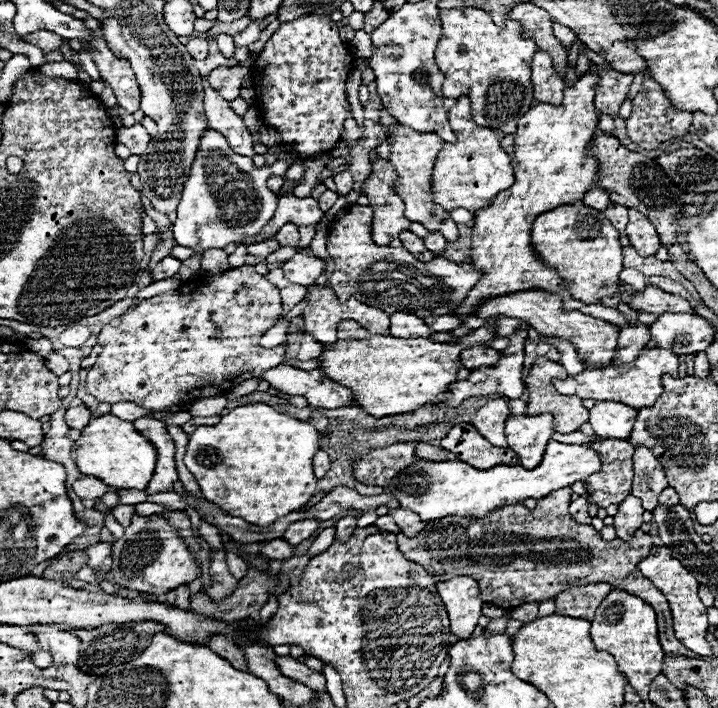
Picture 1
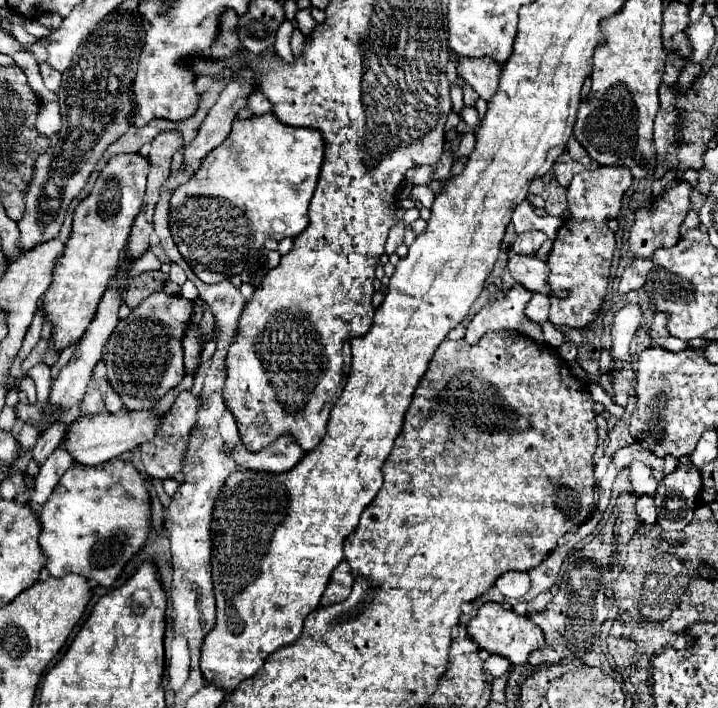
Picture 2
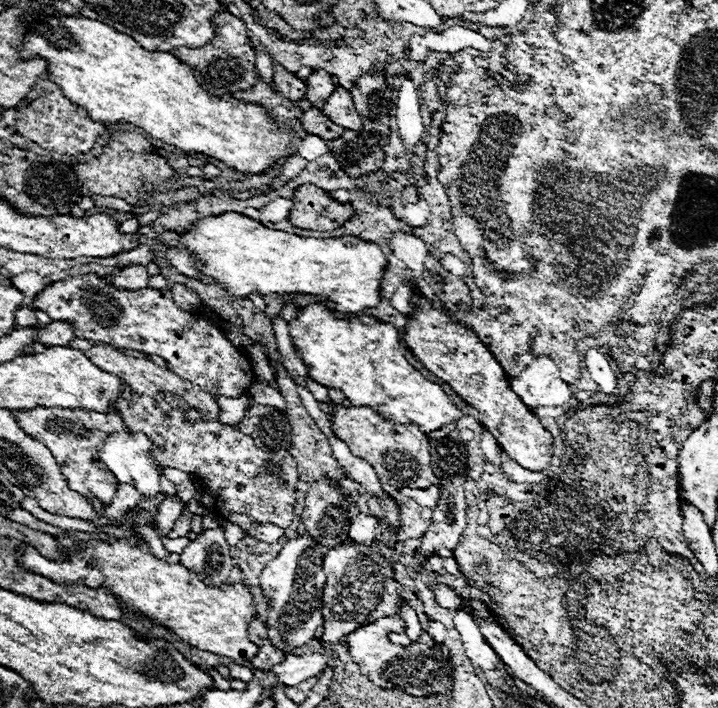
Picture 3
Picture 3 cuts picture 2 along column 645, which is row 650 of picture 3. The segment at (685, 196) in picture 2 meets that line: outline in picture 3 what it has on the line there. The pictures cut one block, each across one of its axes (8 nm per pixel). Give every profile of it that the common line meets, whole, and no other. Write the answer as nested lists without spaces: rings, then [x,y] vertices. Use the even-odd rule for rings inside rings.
[[[144,538],[136,540],[140,542],[138,548],[128,546],[126,540],[116,540],[114,544],[98,542],[90,546],[84,556],[74,554],[72,562],[52,562],[38,554],[32,546],[24,546],[20,562],[22,568],[46,574],[46,578],[54,578],[56,582],[80,580],[88,586],[106,586],[114,592],[114,596],[120,602],[124,602],[124,606],[148,618],[154,618],[162,626],[170,628],[180,640],[200,650],[208,650],[212,654],[226,656],[236,662],[244,662],[256,656],[258,646],[252,644],[248,638],[248,624],[256,620],[258,610],[246,584],[234,582],[210,586],[204,582],[200,574],[182,566],[180,562],[170,564],[152,556]],[[92,558],[96,562],[92,562]]]

